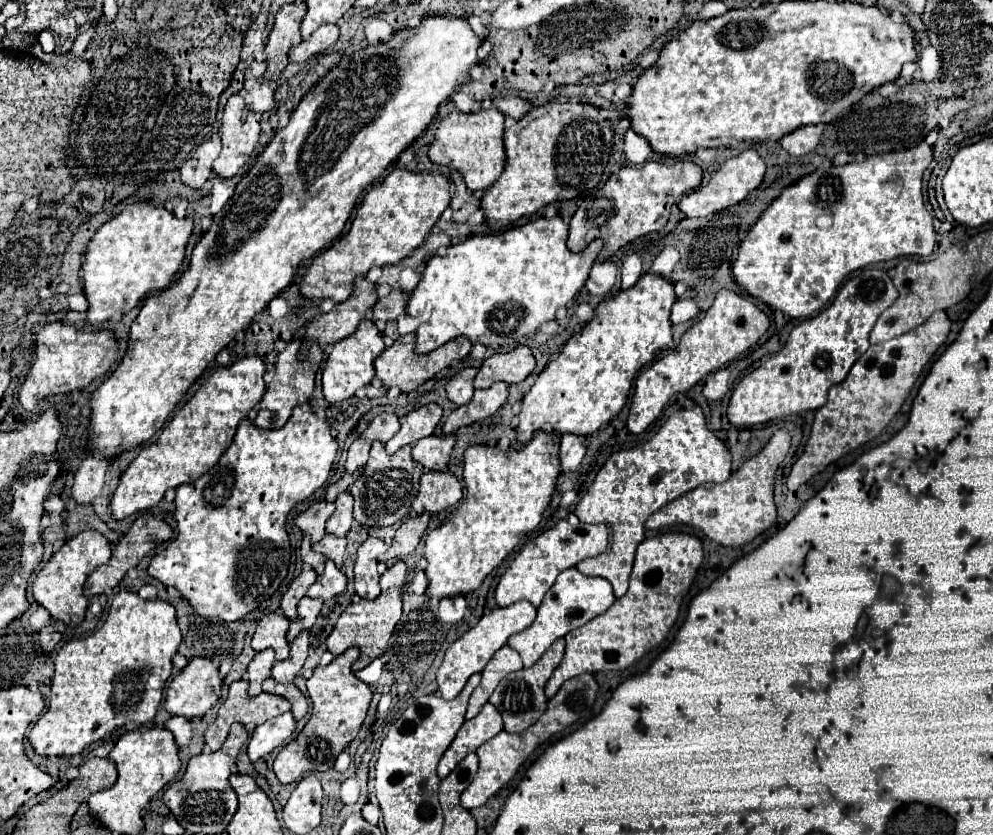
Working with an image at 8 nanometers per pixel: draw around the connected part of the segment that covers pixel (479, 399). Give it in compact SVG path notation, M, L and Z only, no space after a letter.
M496 381L488 389L474 391L474 397L468 405L462 405L448 415L446 423L442 425L444 435L450 435L464 425L472 425L484 417L494 415L506 403L506 397L508 397L508 385L502 381Z

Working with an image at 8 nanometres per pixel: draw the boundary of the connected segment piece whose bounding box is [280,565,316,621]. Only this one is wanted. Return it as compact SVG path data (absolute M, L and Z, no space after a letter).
M304 565L302 573L292 581L292 585L288 587L288 591L284 593L280 607L282 607L284 615L286 615L290 621L296 619L296 605L298 605L298 601L306 595L308 587L310 587L314 581L316 581L316 573L314 573L314 569L312 569L310 565Z

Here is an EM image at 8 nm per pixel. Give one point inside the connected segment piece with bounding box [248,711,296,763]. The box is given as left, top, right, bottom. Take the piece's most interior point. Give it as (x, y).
(269, 735)

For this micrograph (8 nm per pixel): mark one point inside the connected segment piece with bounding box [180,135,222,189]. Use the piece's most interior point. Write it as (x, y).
(197, 169)

